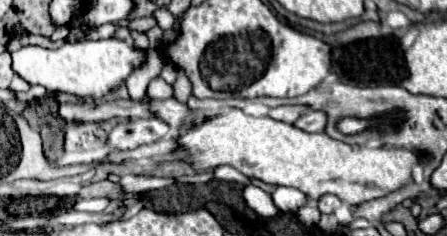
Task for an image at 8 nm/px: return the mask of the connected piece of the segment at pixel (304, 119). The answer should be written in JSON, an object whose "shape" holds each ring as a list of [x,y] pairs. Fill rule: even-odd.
{"shape":[[[308,110],[306,114],[302,114],[298,118],[298,122],[294,122],[294,126],[304,132],[322,132],[326,126],[326,116],[324,116],[324,112]]]}

